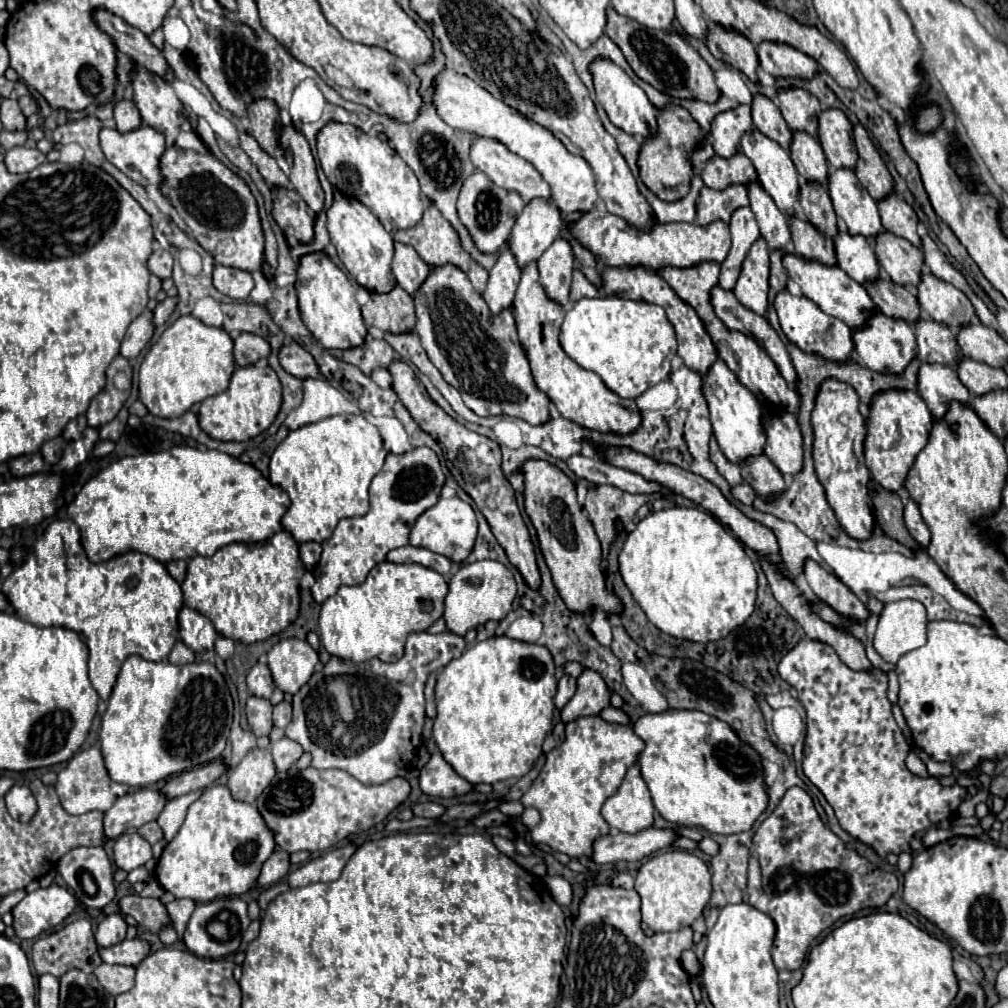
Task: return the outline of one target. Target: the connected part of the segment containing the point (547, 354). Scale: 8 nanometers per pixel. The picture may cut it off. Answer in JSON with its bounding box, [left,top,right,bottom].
[513,263,641,433]

